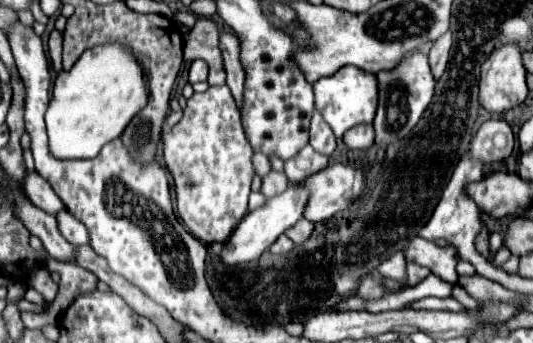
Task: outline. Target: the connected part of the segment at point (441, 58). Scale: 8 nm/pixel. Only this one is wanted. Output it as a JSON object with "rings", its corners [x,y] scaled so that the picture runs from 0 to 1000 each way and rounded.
{"rings":[[[839,93],[835,105],[827,105],[816,134],[809,140],[805,152],[805,192],[809,192],[809,216],[816,227],[816,239],[827,227],[835,192],[839,192],[839,175],[842,175],[842,140],[846,140],[846,99]]]}

